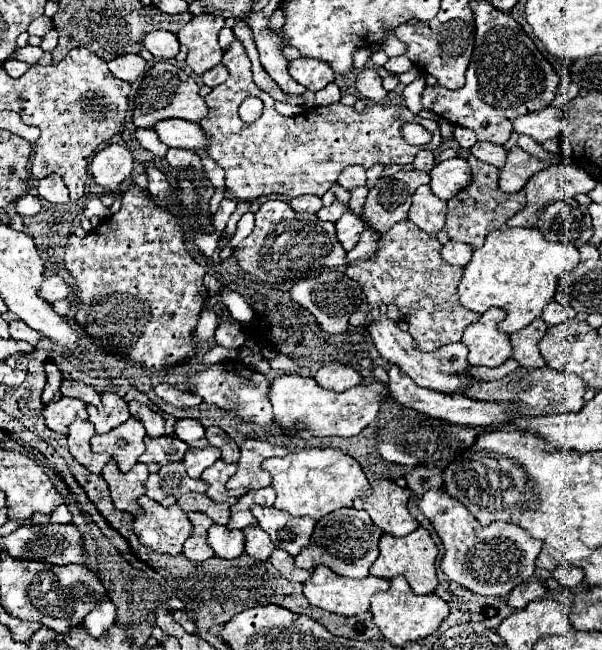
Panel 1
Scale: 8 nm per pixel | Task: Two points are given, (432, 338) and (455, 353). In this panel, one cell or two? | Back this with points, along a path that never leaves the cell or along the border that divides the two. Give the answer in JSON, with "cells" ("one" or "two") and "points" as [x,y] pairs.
{"cells":"two","points":[[408,331],[413,338],[414,346],[424,352],[433,352],[445,345],[461,342]]}

